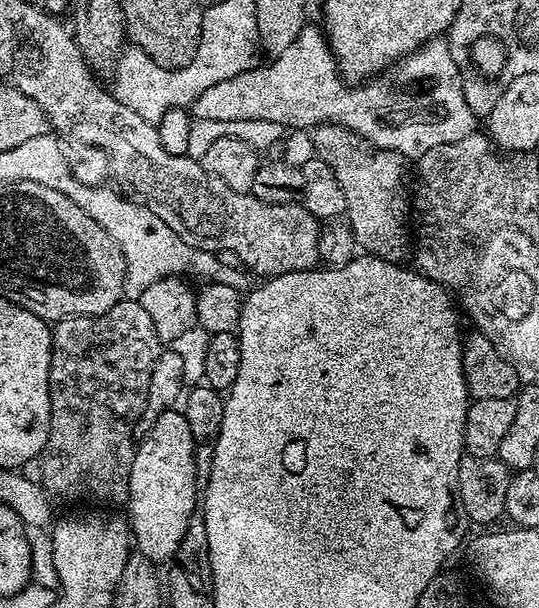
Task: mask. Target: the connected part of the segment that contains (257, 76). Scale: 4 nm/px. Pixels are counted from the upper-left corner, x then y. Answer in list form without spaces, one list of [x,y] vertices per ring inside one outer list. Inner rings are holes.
[[[304,24],[292,45],[284,53],[274,56],[271,63],[270,66],[256,65],[237,77],[205,89],[189,108],[192,116],[223,121],[275,121],[295,131],[313,129],[323,123],[340,123],[367,139],[367,113],[373,113],[379,121],[379,109],[375,109],[375,103],[389,103],[389,99],[391,109],[401,109],[401,105],[405,105],[403,95],[407,95],[407,87],[409,93],[419,97],[430,95],[431,119],[446,105],[440,99],[441,91],[465,91],[465,81],[459,76],[461,64],[453,61],[451,44],[443,37],[430,39],[416,49],[413,57],[366,80],[363,86],[352,87],[339,74],[338,63],[326,41],[326,34],[316,24]],[[367,99],[373,111],[367,111]]]

